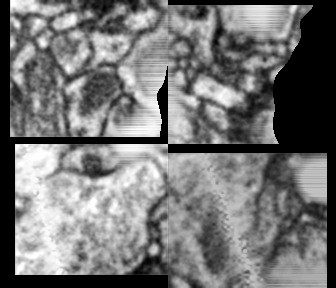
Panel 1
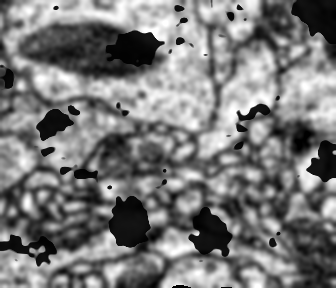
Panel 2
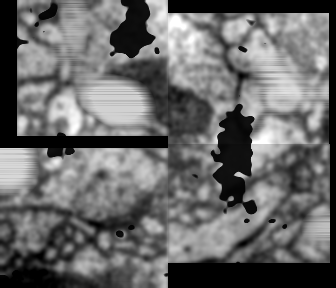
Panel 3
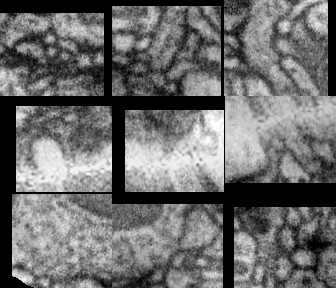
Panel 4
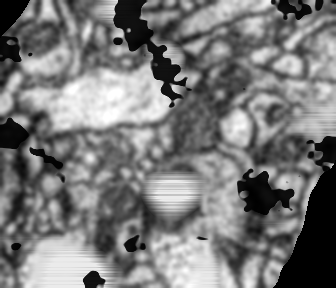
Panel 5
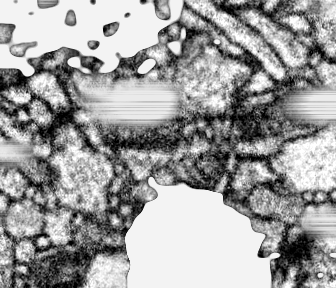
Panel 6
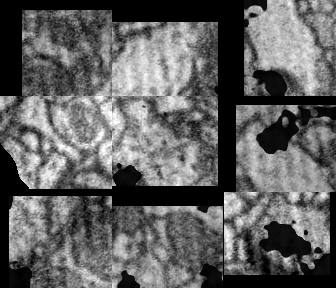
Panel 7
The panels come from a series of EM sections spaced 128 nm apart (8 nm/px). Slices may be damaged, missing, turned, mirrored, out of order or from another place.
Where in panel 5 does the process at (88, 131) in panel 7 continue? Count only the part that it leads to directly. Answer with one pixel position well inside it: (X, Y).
(301, 144)

